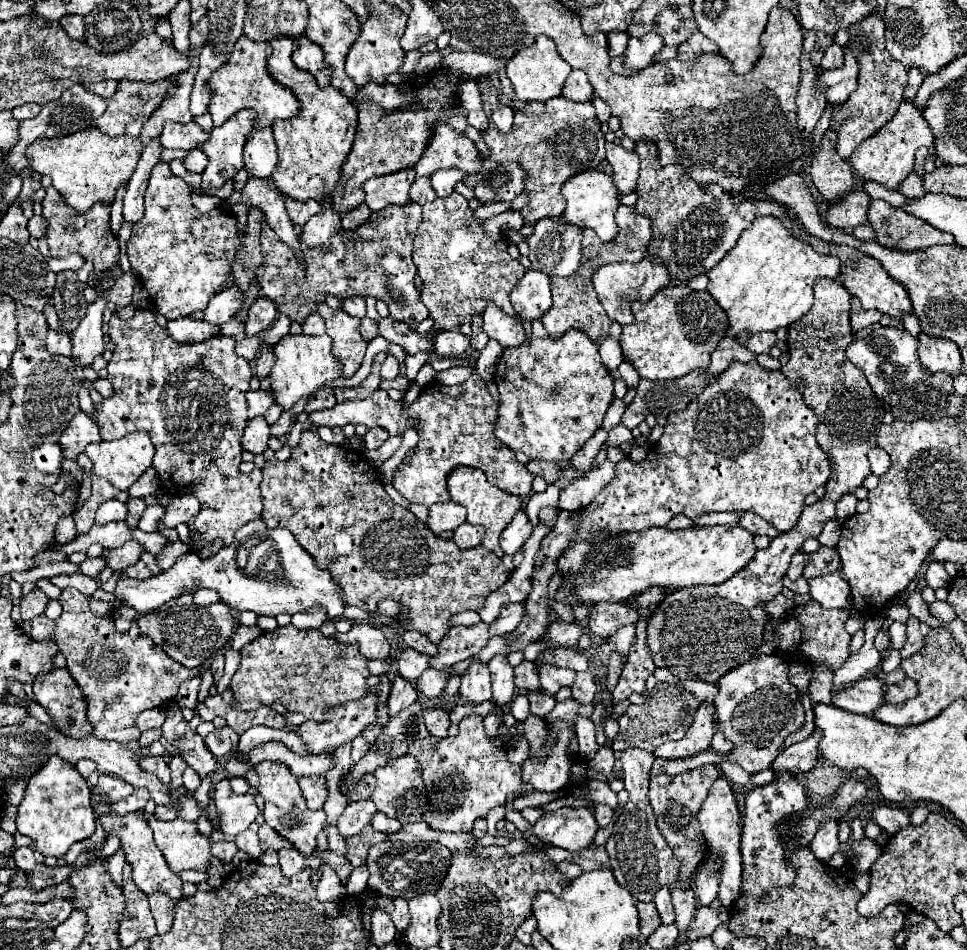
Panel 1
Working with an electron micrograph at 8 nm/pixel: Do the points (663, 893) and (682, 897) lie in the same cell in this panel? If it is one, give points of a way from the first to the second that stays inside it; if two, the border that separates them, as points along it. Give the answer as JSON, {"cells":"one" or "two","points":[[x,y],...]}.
{"cells":"two","points":[[671,887],[672,904],[675,912],[674,924]]}

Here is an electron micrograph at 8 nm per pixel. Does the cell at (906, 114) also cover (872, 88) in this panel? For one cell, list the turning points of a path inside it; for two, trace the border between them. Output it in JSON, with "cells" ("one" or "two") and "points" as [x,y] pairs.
{"cells":"two","points":[[849,160],[855,149],[858,149],[863,141],[878,133],[879,129],[882,129],[893,119],[899,105],[904,100]]}

